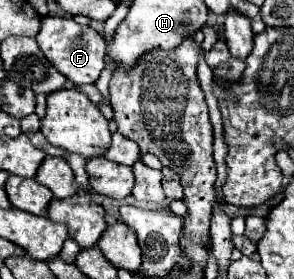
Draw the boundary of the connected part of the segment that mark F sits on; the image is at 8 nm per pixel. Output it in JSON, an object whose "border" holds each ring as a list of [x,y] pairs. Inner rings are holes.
{"border":[[[46,16],[42,20],[42,28],[36,36],[36,42],[44,52],[44,56],[54,64],[54,68],[74,84],[94,84],[104,68],[104,56],[106,56],[104,38],[90,26],[76,24],[72,18]]]}

